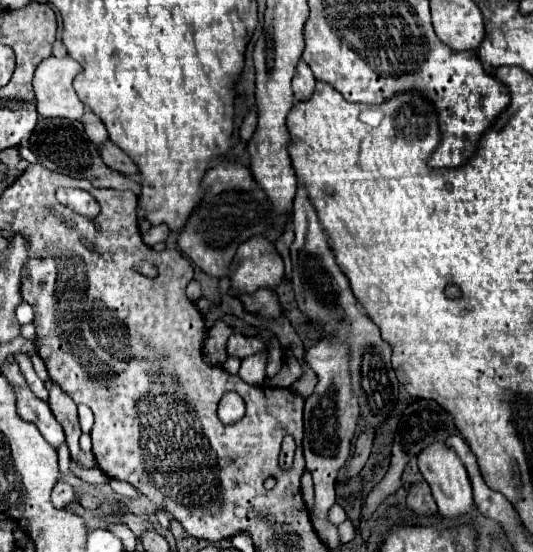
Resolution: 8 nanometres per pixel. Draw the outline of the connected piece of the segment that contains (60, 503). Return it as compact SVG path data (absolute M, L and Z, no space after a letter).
M58 482L58 484L54 486L54 490L52 490L52 504L54 504L56 508L66 508L74 498L76 498L76 494L74 494L72 486L68 486L68 484L64 484L64 482Z

